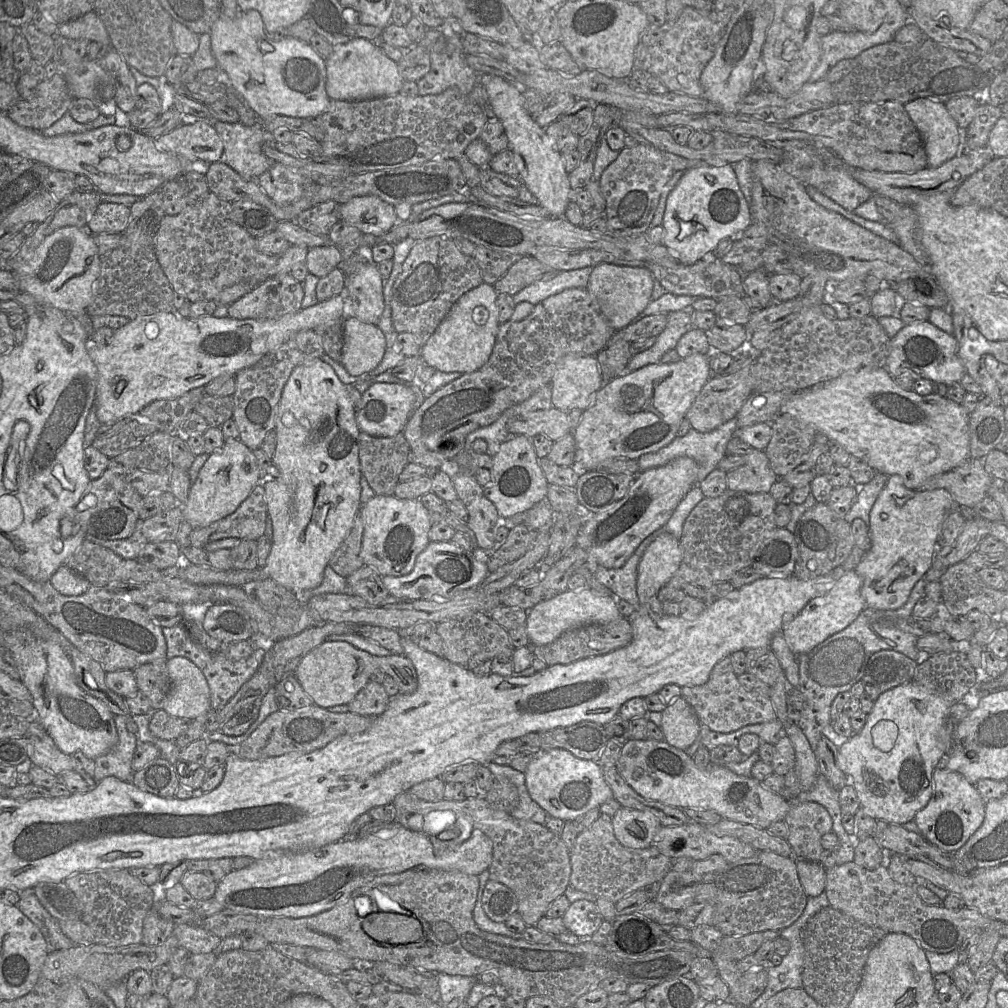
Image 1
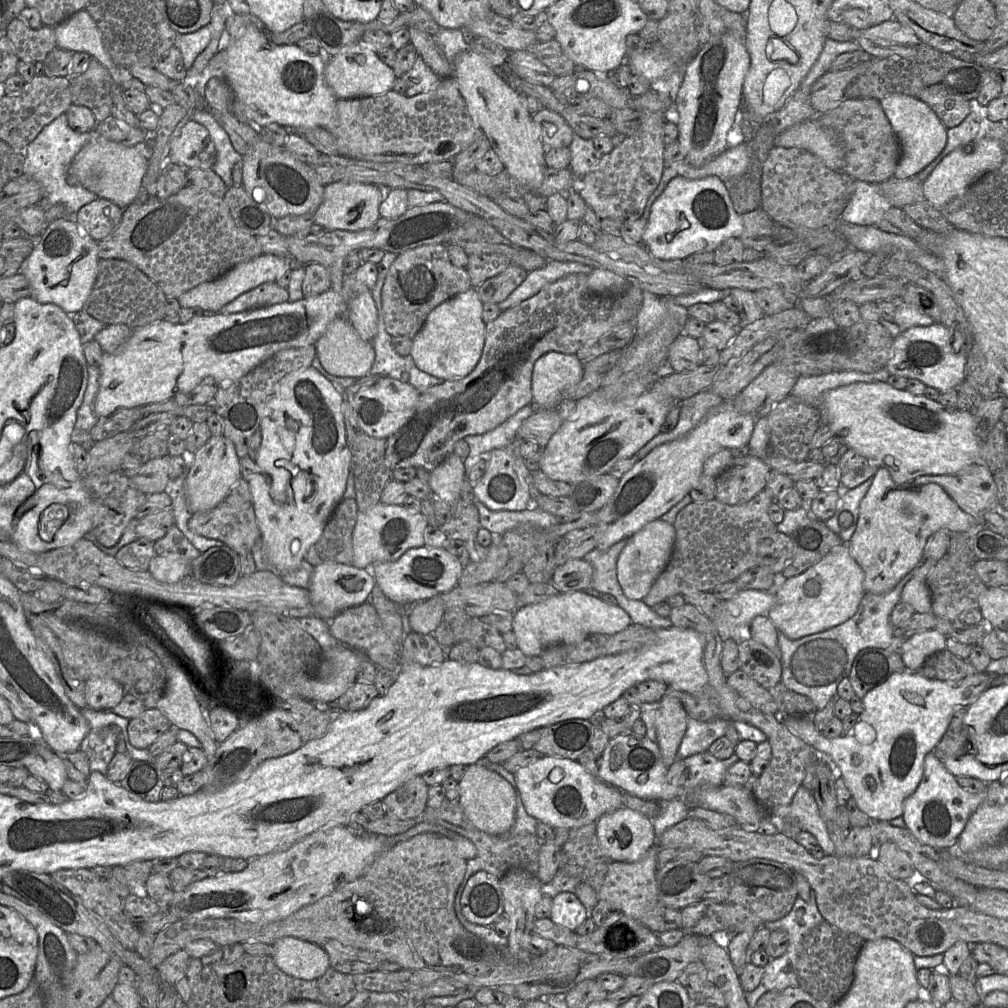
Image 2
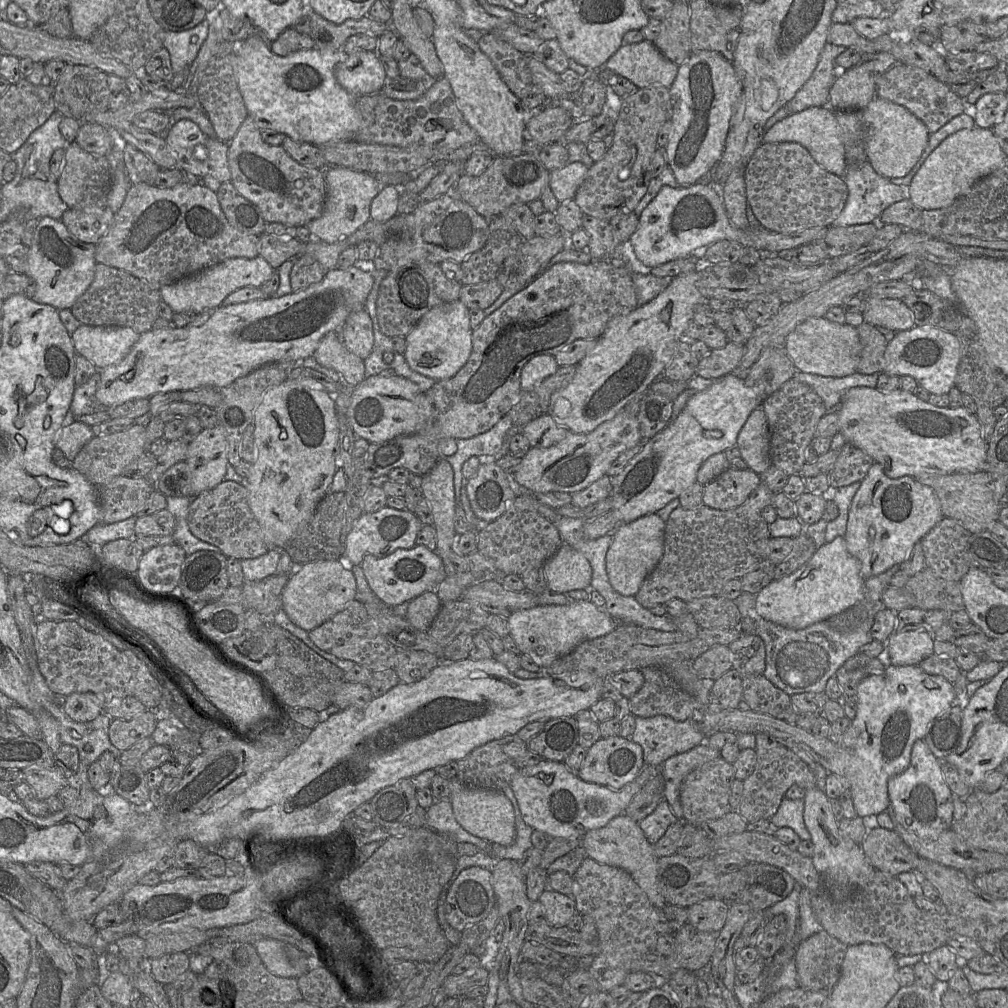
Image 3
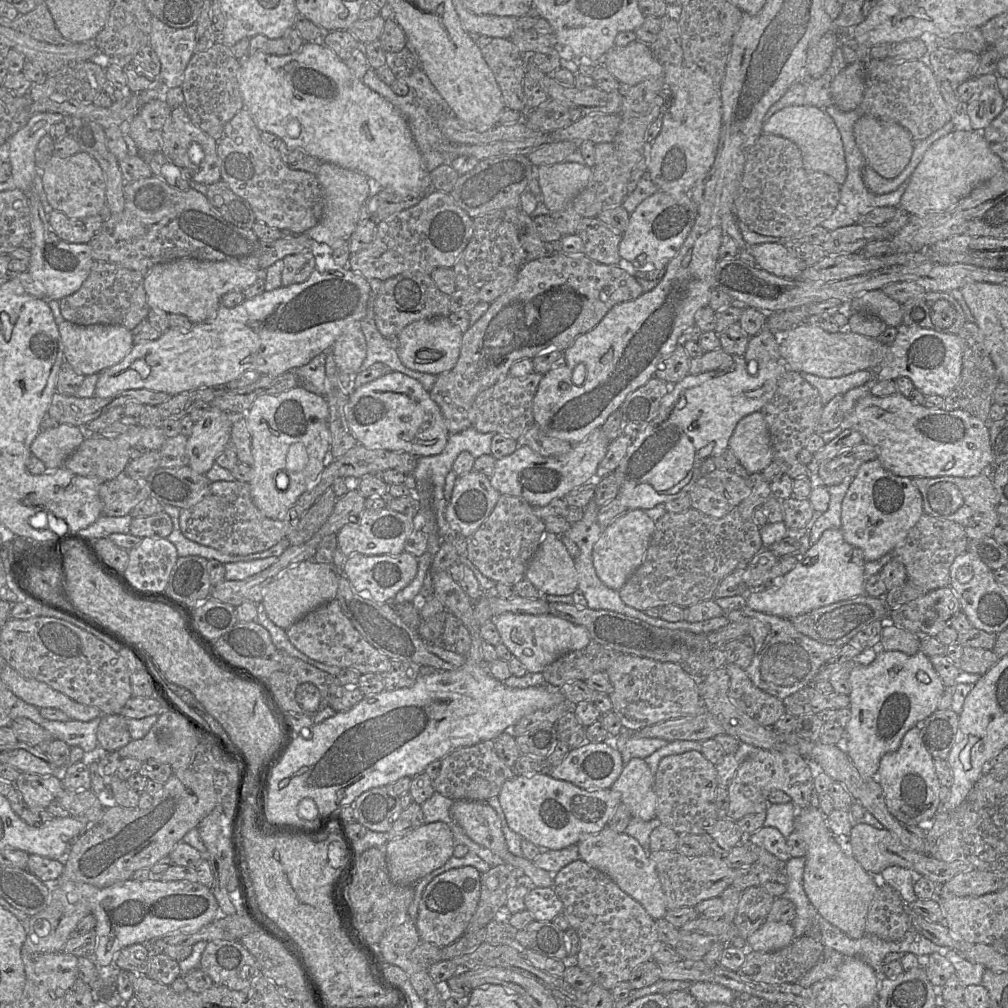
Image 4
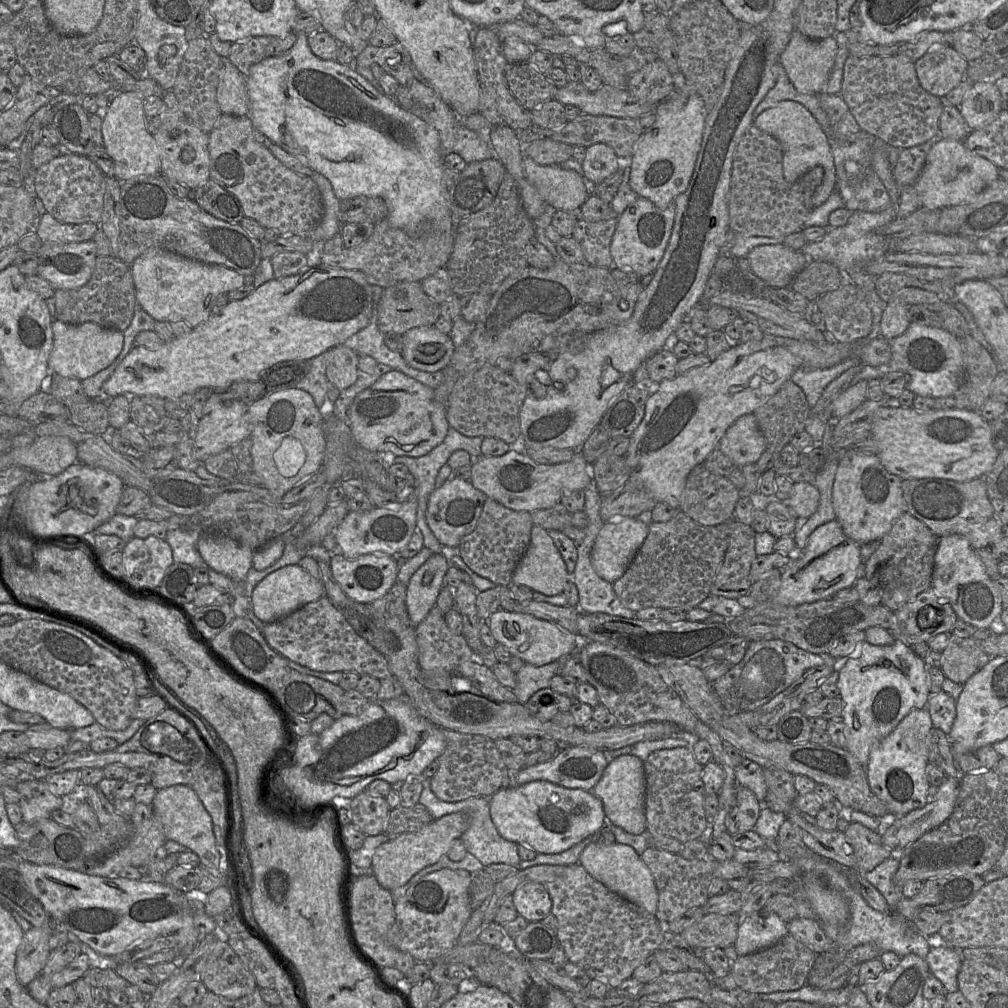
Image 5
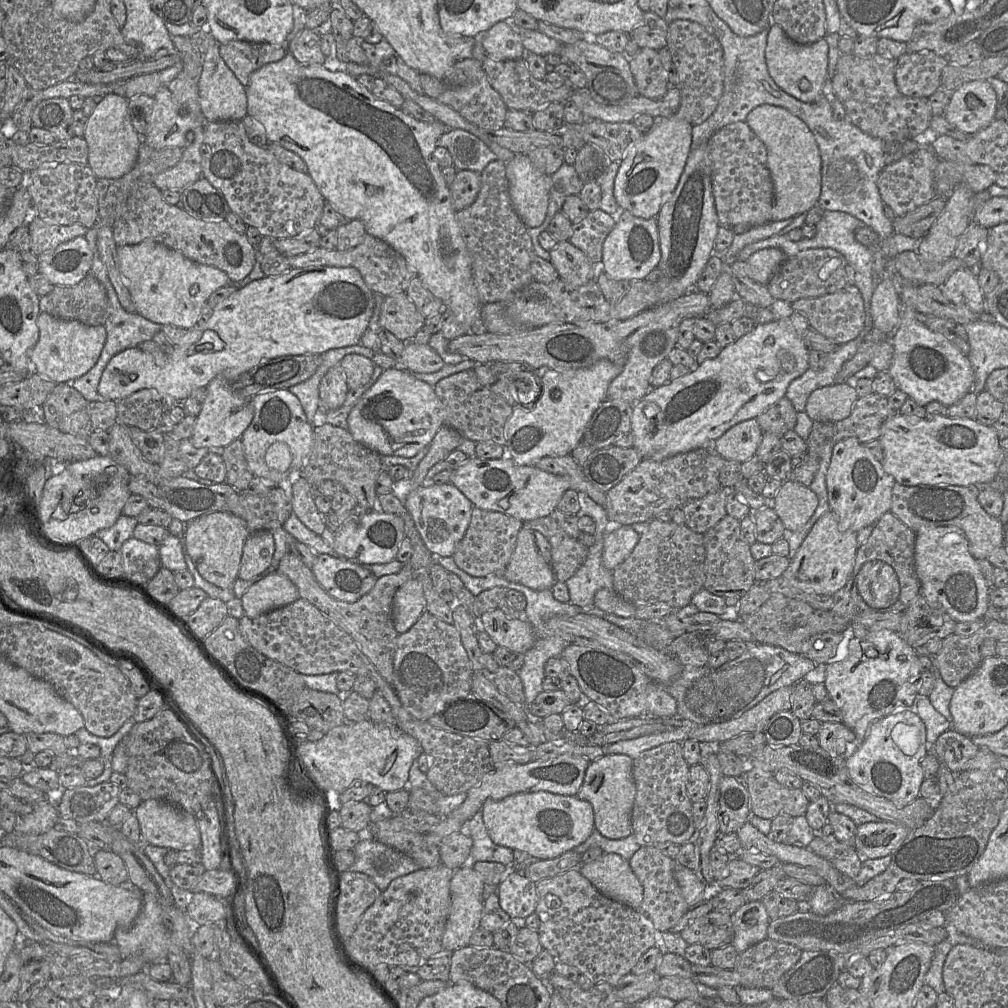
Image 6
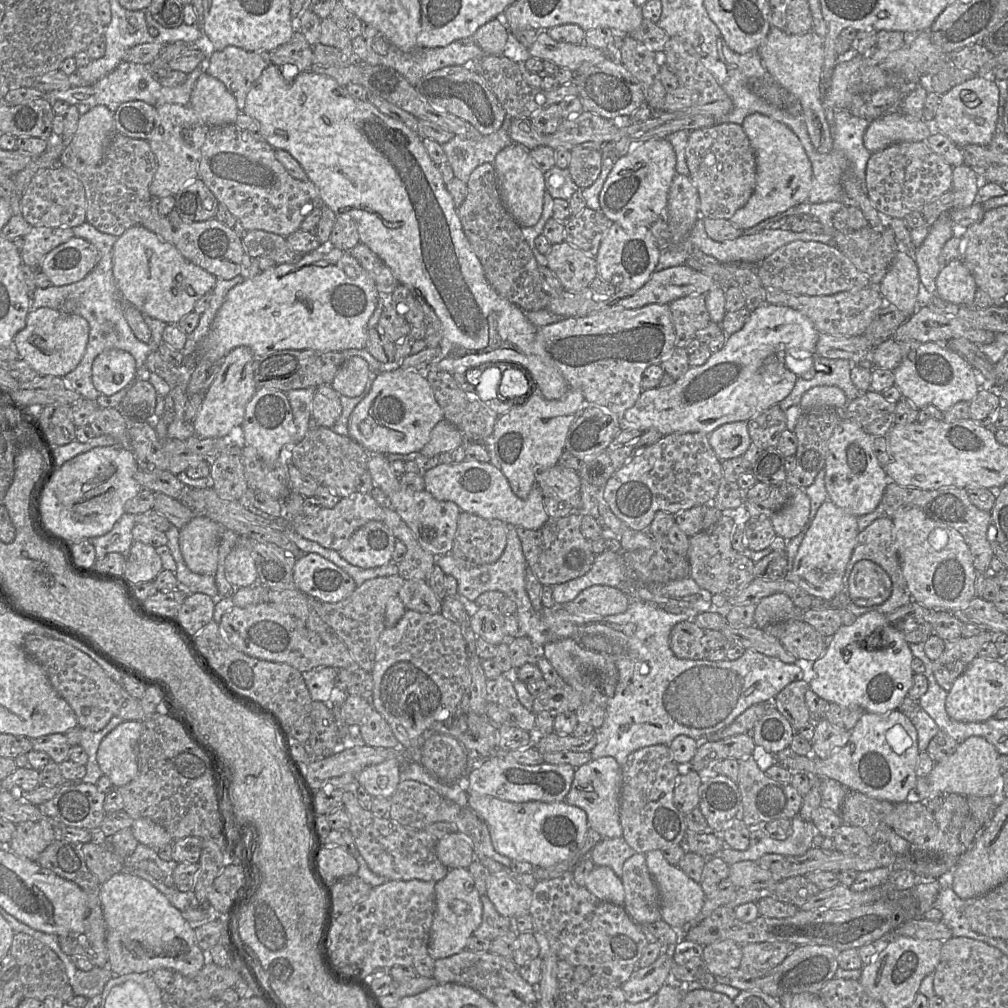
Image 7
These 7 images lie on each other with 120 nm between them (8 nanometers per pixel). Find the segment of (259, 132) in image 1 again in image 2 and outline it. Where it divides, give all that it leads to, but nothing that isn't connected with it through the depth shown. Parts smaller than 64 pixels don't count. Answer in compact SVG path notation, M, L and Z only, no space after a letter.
M194 110L190 119L208 130L215 146L212 169L228 187L231 186L233 167L241 161L242 155L234 149L227 132L208 110Z

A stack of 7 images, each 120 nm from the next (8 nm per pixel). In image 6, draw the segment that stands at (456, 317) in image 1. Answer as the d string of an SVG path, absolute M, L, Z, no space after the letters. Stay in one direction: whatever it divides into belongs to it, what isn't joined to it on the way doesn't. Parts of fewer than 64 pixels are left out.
M411 340L403 342L405 347L396 364L397 368L412 373L431 373L439 371L445 365L441 356L428 343L418 344Z

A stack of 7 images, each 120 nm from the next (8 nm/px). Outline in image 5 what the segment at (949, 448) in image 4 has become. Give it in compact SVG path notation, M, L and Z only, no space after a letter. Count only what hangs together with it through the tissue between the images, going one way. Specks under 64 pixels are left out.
M881 407L874 414L871 437L877 442L884 468L902 480L937 478L966 482L982 478L992 469L999 453L992 441L990 423L979 413L956 408L918 411L913 407Z

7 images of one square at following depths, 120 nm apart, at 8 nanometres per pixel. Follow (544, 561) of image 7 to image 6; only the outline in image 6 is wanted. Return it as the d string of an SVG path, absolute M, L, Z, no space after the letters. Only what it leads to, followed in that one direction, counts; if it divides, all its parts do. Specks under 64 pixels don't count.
M555 509L548 516L523 522L522 528L540 532L549 541L549 564L556 581L567 581L585 561L588 548L579 541L577 515Z

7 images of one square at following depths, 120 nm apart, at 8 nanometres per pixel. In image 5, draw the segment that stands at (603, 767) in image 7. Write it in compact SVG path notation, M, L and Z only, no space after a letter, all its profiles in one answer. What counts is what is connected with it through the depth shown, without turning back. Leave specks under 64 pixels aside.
M627 754L612 759L592 792L602 801L608 824L621 827L626 832L635 835L646 830L646 784L644 763L640 758Z

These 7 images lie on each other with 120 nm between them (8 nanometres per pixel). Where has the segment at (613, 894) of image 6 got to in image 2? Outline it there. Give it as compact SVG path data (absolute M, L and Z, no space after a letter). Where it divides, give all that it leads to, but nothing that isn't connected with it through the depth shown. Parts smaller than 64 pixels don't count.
M624 806L599 817L595 835L603 853L614 862L636 862L656 843L652 819Z

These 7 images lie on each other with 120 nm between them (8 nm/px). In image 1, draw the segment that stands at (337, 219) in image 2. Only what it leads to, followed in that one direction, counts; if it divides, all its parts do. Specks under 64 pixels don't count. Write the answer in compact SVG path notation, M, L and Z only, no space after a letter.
M374 195L353 197L338 206L340 221L366 234L381 236L399 222L395 206Z

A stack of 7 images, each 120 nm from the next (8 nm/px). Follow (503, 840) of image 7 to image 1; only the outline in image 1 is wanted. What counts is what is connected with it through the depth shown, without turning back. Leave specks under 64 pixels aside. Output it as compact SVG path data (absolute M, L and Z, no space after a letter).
M564 749L542 751L541 755L529 763L524 774L531 798L547 815L564 821L573 821L613 798L612 790L604 779L601 764L598 761L577 758Z

